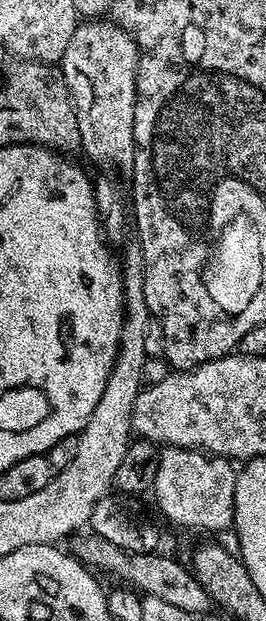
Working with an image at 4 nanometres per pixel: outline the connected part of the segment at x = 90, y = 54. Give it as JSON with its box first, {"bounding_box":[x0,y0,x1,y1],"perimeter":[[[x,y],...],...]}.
{"bounding_box":[62,18,140,174],"perimeter":[[[92,18],[87,22],[77,23],[62,61],[64,81],[72,95],[74,110],[78,118],[78,134],[82,152],[85,152],[94,163],[121,168],[124,174],[131,173],[136,153],[134,106],[136,105],[136,75],[139,61],[140,49],[136,46],[136,39],[126,29],[108,18]]]}

